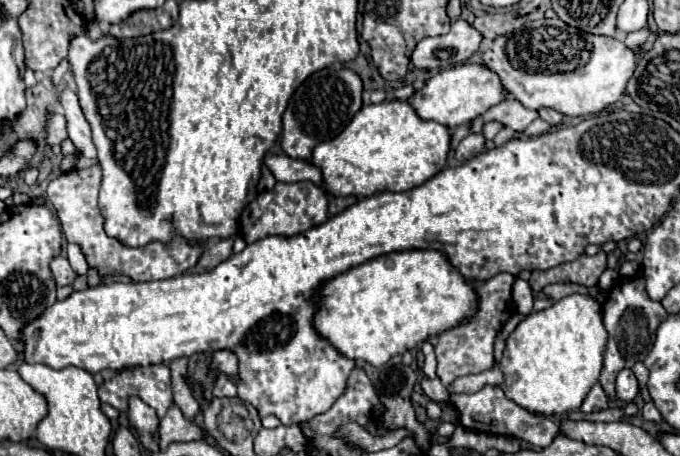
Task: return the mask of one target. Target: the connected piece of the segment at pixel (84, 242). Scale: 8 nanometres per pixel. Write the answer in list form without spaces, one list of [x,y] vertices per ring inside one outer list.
[[[92,166],[86,170],[70,170],[54,178],[48,186],[48,200],[56,206],[62,232],[68,242],[74,242],[82,248],[82,254],[90,268],[96,268],[100,278],[106,276],[128,276],[132,282],[144,280],[162,280],[178,276],[190,270],[198,256],[206,250],[200,244],[186,244],[180,236],[166,244],[148,244],[146,248],[122,248],[118,240],[110,240],[104,232],[104,220],[98,208],[98,188],[100,188],[100,168]]]

